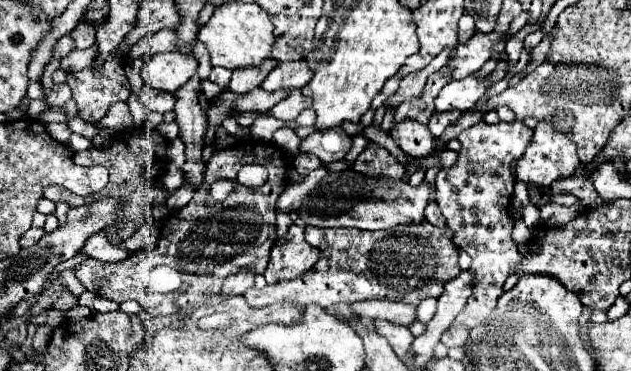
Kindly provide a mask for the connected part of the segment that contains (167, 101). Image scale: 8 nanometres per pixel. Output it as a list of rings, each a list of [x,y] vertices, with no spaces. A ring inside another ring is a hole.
[[[142,86],[142,90],[140,90],[140,102],[144,106],[148,106],[150,110],[164,114],[164,112],[170,112],[174,108],[176,98],[170,92],[162,92],[162,90],[154,90],[150,86]]]

